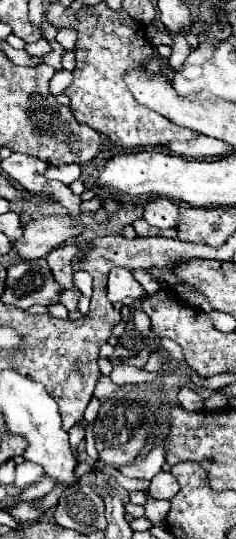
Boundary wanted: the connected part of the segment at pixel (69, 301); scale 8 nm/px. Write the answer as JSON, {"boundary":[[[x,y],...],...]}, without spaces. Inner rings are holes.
{"boundary":[[[76,287],[64,290],[60,296],[60,302],[68,309],[68,311],[77,310],[78,299],[82,295]]]}

